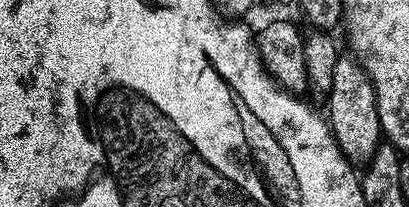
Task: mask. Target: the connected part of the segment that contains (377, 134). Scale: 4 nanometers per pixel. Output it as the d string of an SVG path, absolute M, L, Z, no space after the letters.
M341 55L335 61L333 83L325 101L329 109L327 122L342 154L353 166L365 167L379 149L383 136L375 88L363 66L352 56Z

